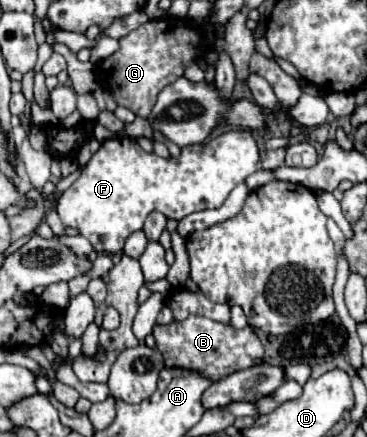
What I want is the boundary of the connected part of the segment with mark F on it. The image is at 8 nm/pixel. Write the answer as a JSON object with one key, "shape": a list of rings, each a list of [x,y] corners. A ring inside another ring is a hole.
{"shape":[[[229,130],[207,144],[183,146],[177,158],[161,158],[141,150],[133,138],[115,136],[101,144],[81,176],[63,192],[57,212],[63,224],[87,236],[99,254],[117,254],[153,210],[181,220],[191,212],[219,208],[229,192],[257,170],[257,162],[259,146],[247,130]]]}

